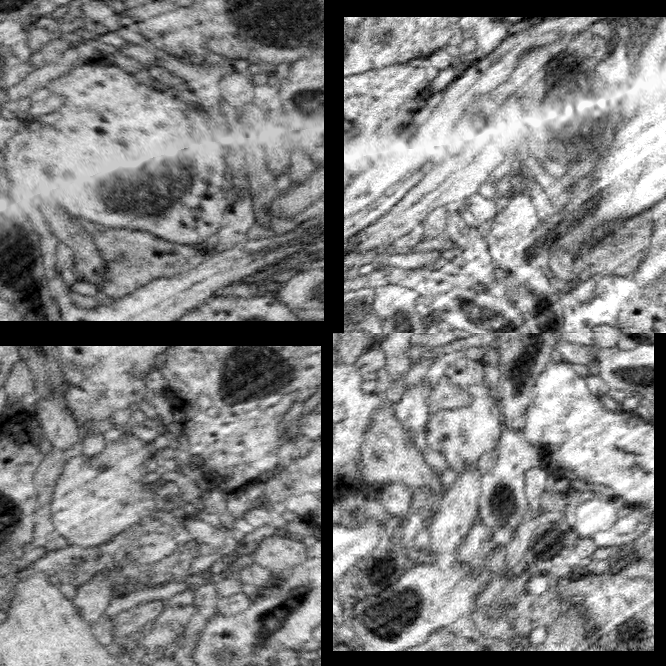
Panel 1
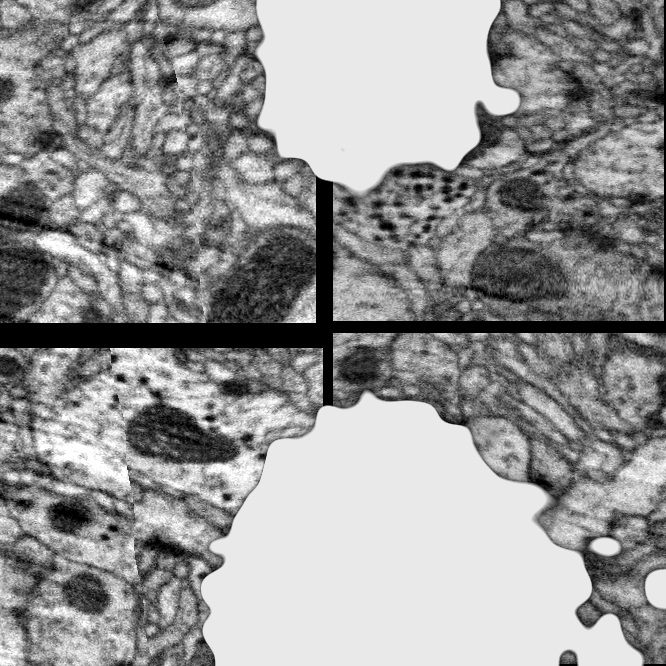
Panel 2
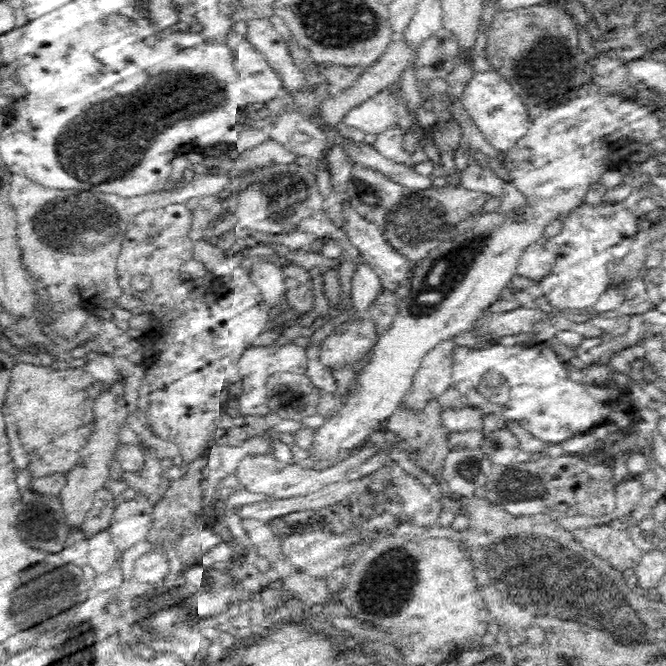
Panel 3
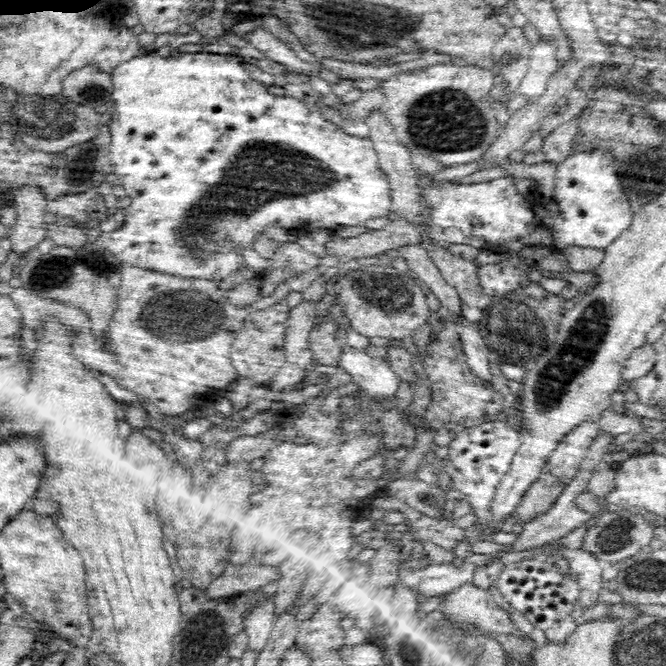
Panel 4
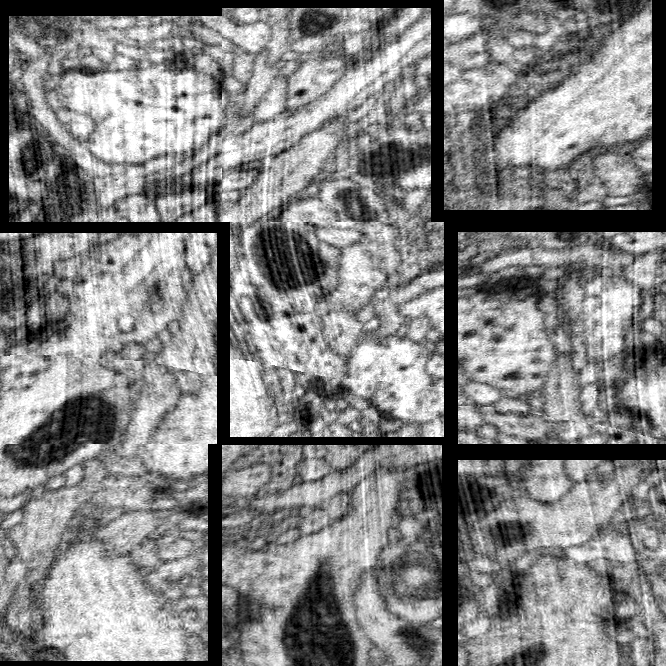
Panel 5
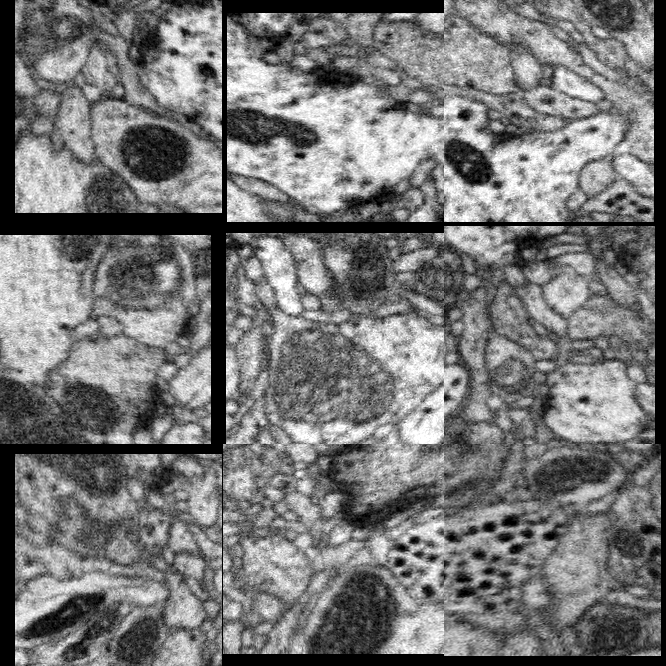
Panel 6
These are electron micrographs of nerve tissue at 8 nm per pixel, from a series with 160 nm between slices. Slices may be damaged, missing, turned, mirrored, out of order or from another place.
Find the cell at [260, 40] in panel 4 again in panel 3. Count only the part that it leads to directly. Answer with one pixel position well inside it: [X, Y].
[216, 28]

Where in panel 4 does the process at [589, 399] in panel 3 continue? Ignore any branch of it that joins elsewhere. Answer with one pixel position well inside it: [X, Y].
[661, 484]

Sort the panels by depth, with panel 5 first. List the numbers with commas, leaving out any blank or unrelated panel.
5, 1, 3, 4, 2, 6

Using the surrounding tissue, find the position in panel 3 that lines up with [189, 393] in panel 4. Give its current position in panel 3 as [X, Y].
[84, 307]

